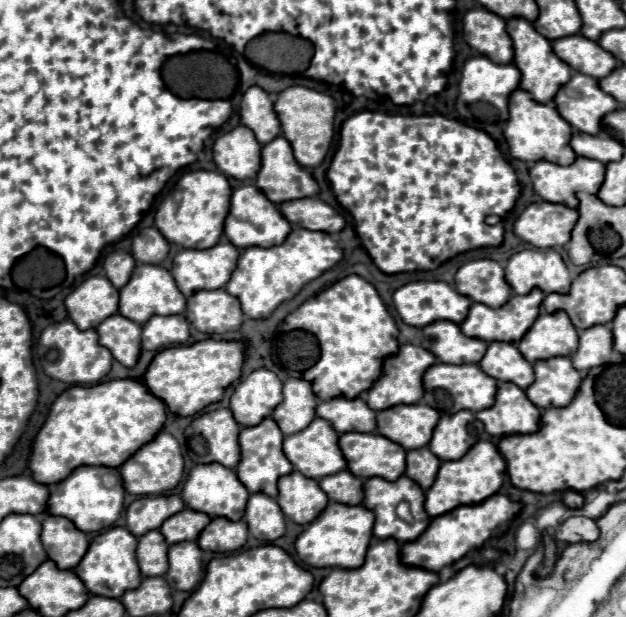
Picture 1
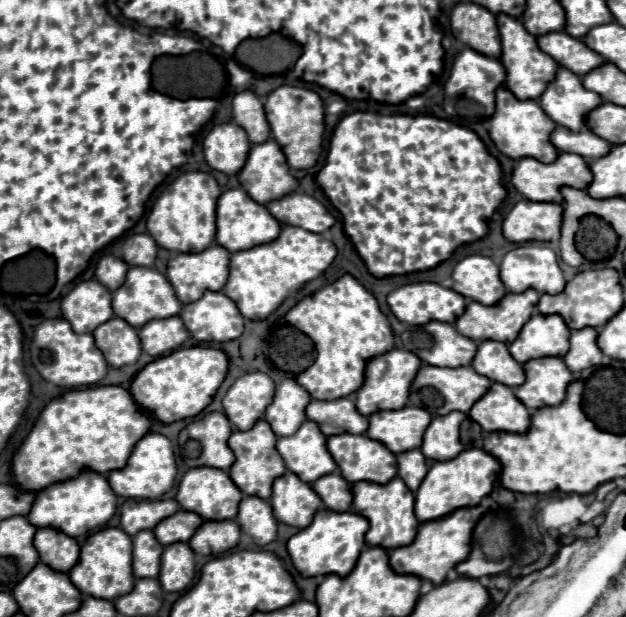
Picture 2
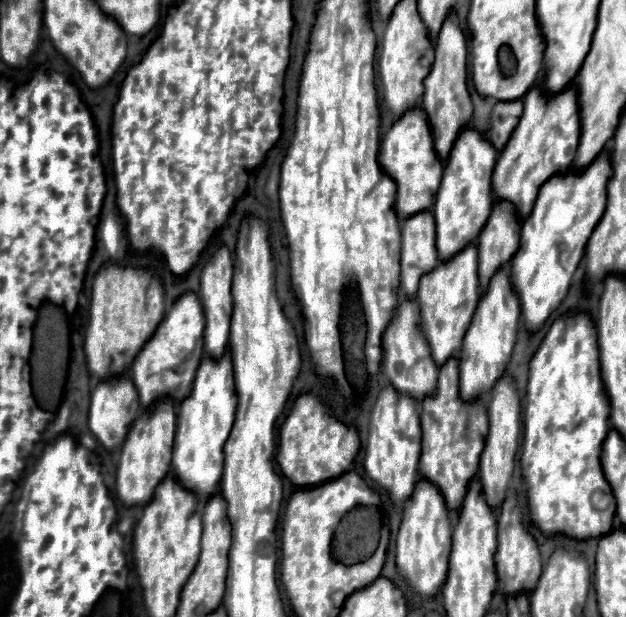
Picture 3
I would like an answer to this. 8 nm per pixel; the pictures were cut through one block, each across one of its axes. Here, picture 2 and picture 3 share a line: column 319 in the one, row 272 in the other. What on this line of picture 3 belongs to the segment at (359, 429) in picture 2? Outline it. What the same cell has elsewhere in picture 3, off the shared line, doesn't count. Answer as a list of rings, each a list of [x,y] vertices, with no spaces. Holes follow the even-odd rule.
[[[432,210],[418,212],[402,222],[400,250],[400,284],[412,296],[418,292],[420,276],[430,272],[438,262],[436,220]]]

